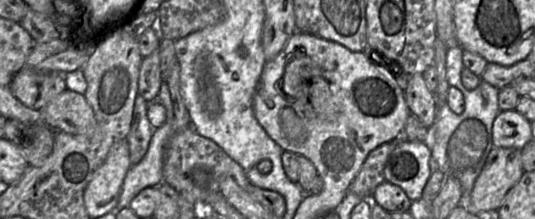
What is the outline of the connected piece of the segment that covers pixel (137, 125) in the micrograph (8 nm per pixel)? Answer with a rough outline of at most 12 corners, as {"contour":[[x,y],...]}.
{"contour":[[136,96],[132,122],[125,139],[132,165],[147,152],[154,128],[147,118],[149,104]]}

